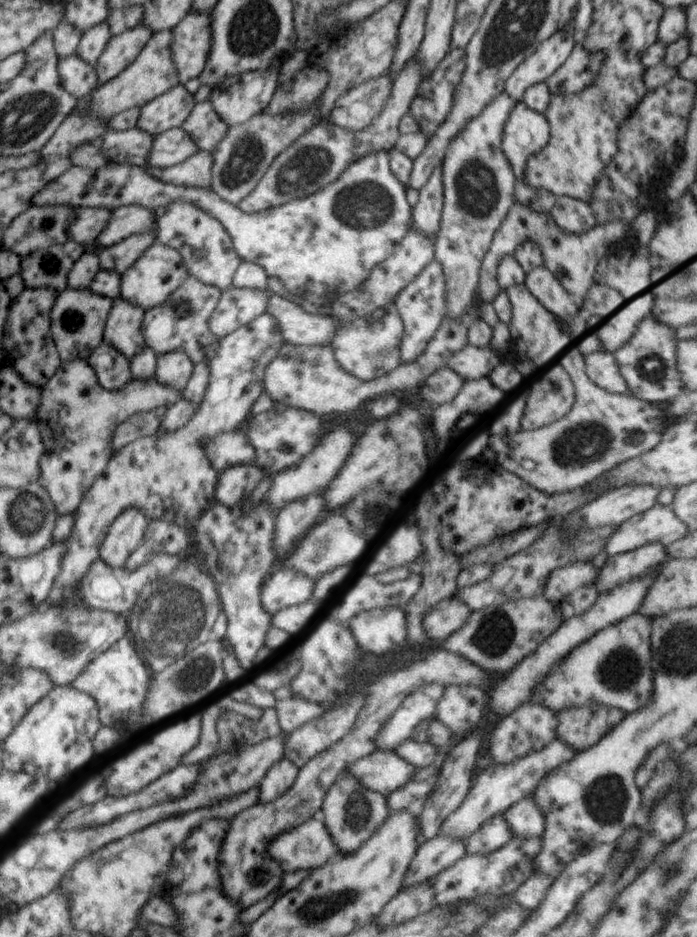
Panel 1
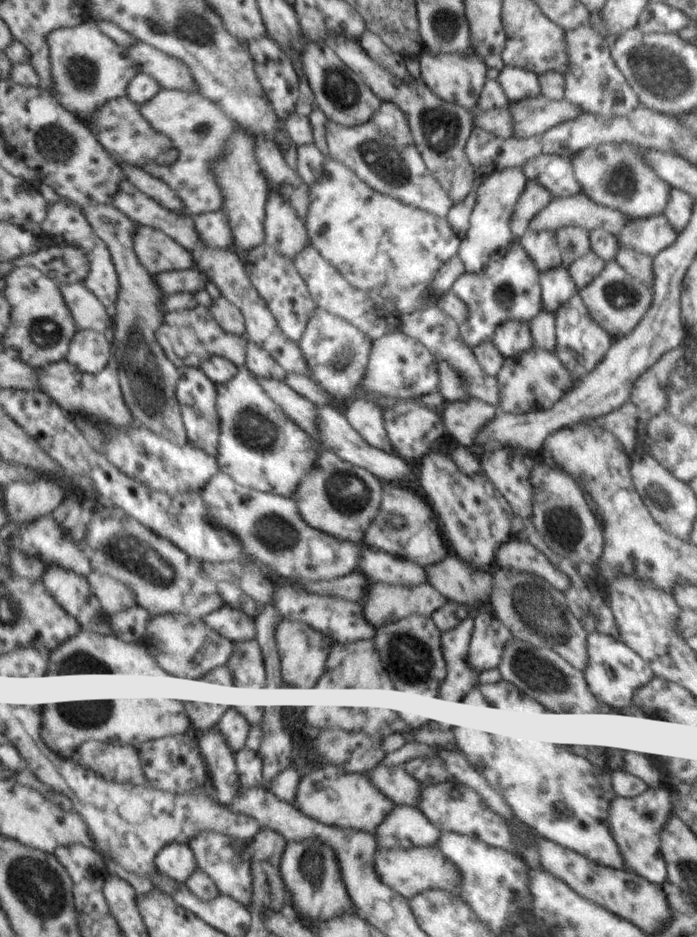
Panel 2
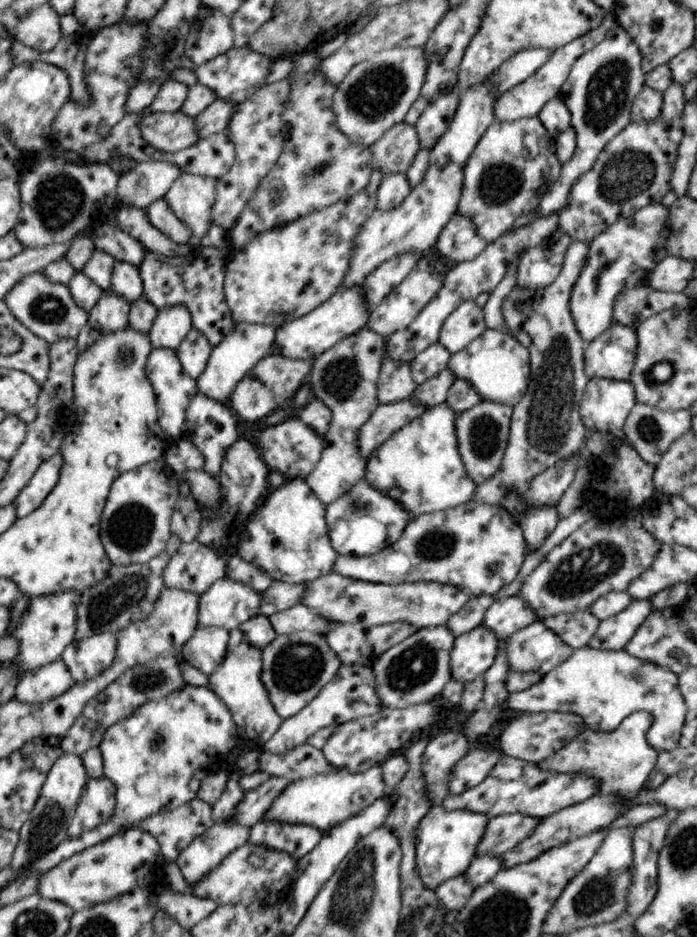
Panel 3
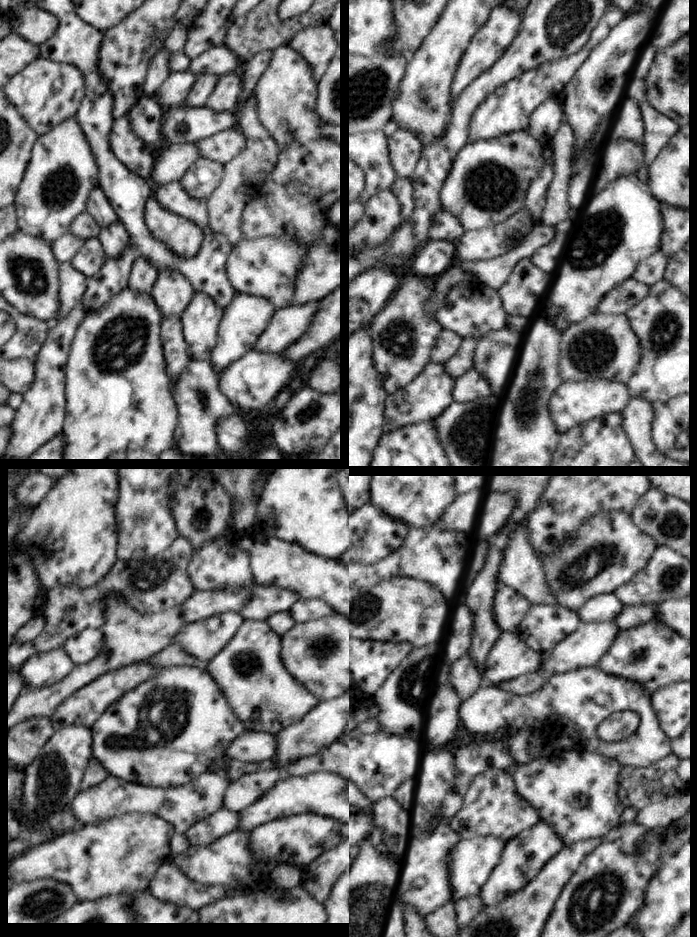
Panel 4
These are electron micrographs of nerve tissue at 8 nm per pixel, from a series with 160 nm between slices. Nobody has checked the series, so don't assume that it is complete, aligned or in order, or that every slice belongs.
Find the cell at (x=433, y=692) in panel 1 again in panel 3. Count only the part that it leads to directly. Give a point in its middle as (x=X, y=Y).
(x=474, y=653)

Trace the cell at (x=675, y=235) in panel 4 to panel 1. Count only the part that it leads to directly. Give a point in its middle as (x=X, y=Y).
(x=696, y=227)

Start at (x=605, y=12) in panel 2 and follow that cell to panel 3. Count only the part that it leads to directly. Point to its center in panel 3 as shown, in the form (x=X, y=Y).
(x=40, y=29)

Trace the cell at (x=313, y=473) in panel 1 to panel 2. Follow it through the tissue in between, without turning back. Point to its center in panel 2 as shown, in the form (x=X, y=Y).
(x=362, y=413)

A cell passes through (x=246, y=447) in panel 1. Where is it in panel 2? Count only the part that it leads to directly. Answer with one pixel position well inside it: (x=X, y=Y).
(x=609, y=386)

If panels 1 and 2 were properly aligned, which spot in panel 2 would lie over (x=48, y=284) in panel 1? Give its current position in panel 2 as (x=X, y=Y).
(x=633, y=263)

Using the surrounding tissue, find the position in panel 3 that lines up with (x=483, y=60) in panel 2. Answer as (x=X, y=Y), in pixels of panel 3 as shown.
(x=206, y=66)

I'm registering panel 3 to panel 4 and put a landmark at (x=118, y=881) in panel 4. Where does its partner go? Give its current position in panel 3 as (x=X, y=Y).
(x=117, y=898)

